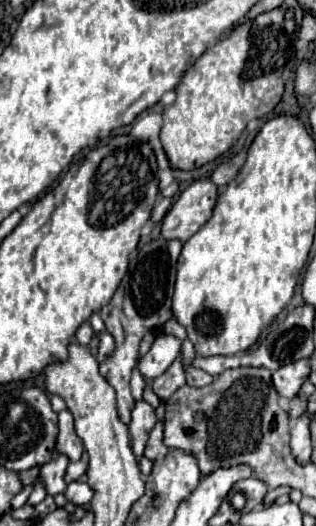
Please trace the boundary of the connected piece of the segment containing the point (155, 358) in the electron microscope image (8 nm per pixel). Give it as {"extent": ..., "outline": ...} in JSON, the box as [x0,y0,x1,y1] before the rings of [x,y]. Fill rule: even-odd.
{"extent":[138,334,182,380],"outline":[[[172,334],[156,336],[152,348],[142,356],[138,364],[138,370],[142,372],[142,376],[148,380],[154,380],[162,372],[166,372],[166,368],[178,358],[180,346],[182,346],[182,340]]]}

